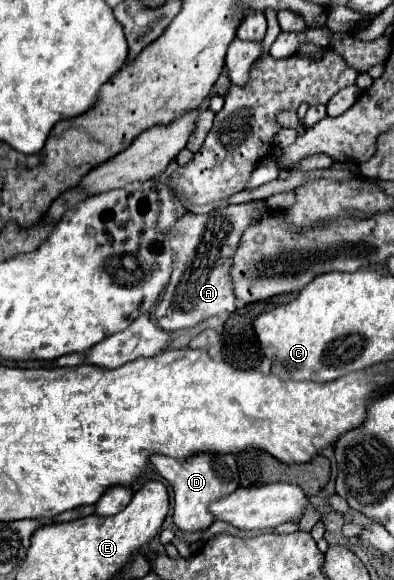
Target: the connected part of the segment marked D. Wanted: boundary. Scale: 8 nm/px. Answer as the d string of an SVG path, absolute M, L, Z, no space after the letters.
M154 454L150 458L158 474L168 480L168 484L174 490L174 524L182 532L202 532L206 530L212 522L214 516L210 512L210 504L232 494L238 488L238 468L232 456L216 456L216 454L198 454L192 456L184 462L168 458L168 456L158 456Z

